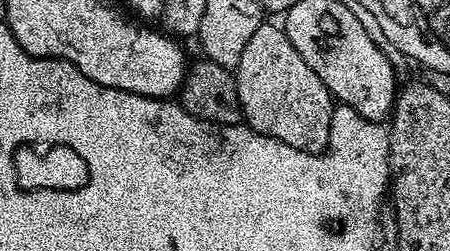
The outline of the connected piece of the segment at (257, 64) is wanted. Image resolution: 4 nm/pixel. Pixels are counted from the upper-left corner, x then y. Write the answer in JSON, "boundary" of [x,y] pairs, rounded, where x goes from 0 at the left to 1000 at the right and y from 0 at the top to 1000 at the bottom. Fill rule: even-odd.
{"boundary":[[[584,96],[560,127],[560,159],[542,187],[518,299],[538,462],[558,518],[609,546],[649,590],[696,606],[724,594],[744,394],[720,319],[676,255],[676,223],[649,191],[649,159],[640,159],[624,100]]]}

